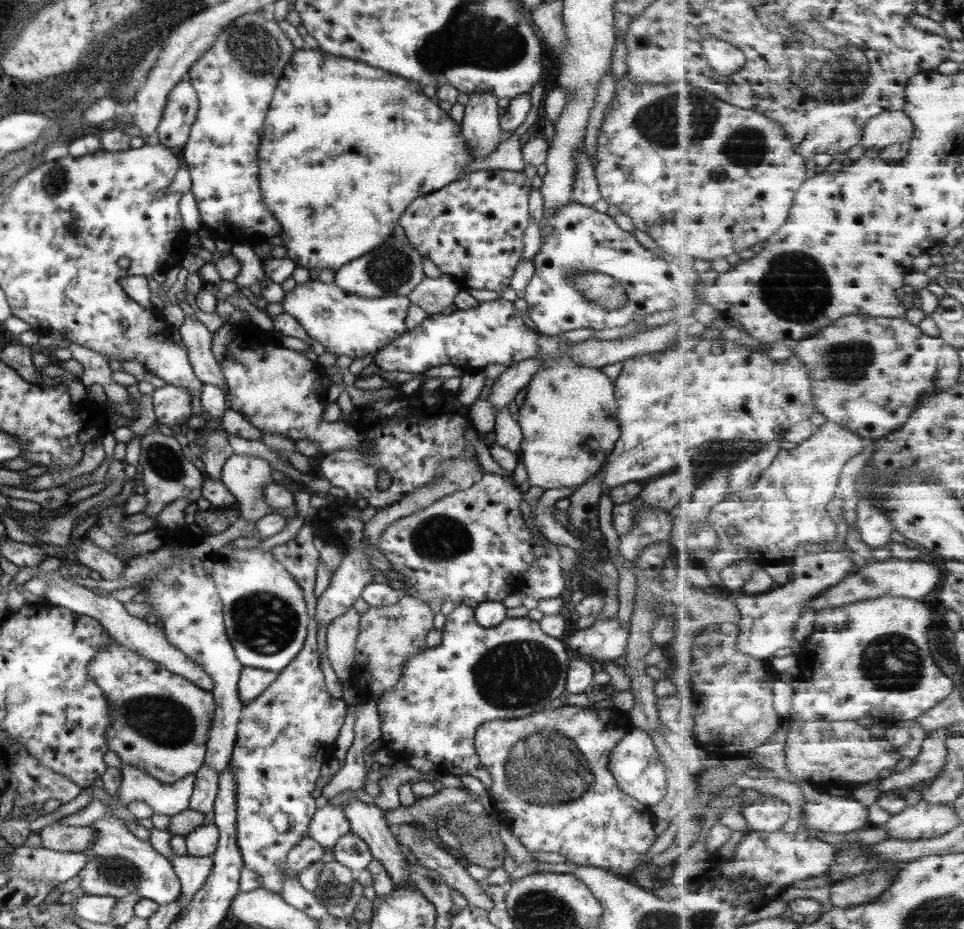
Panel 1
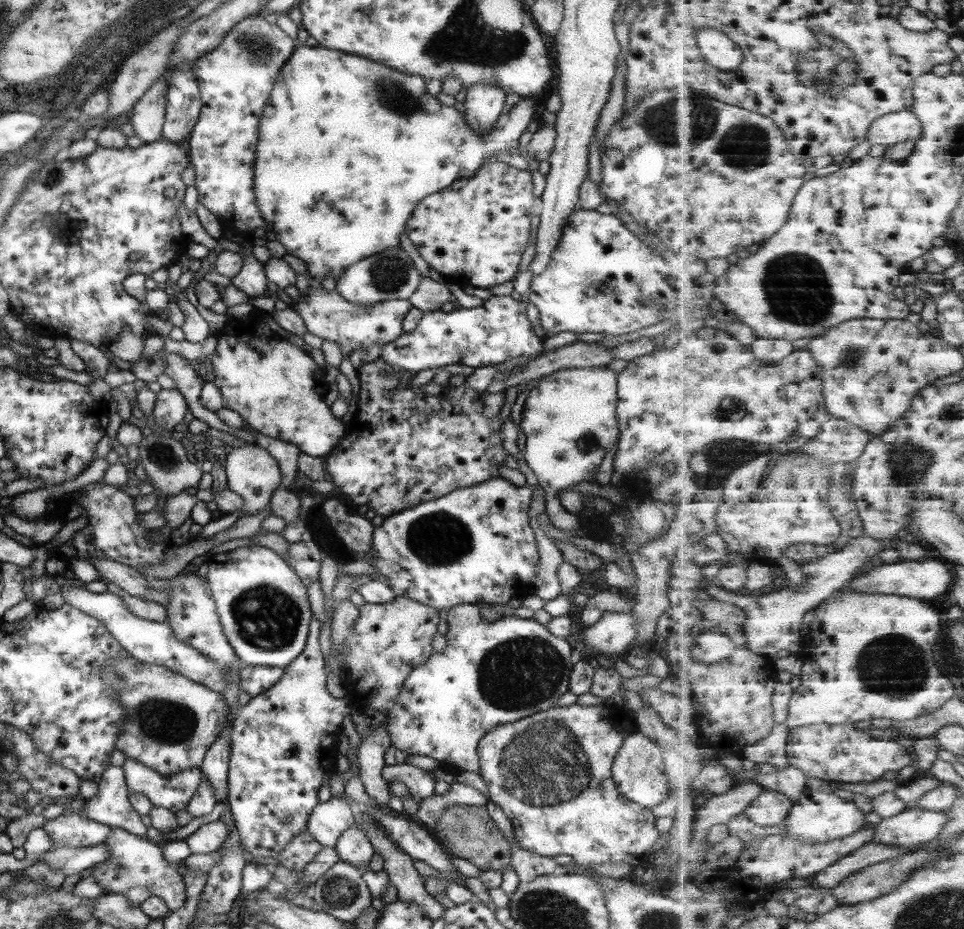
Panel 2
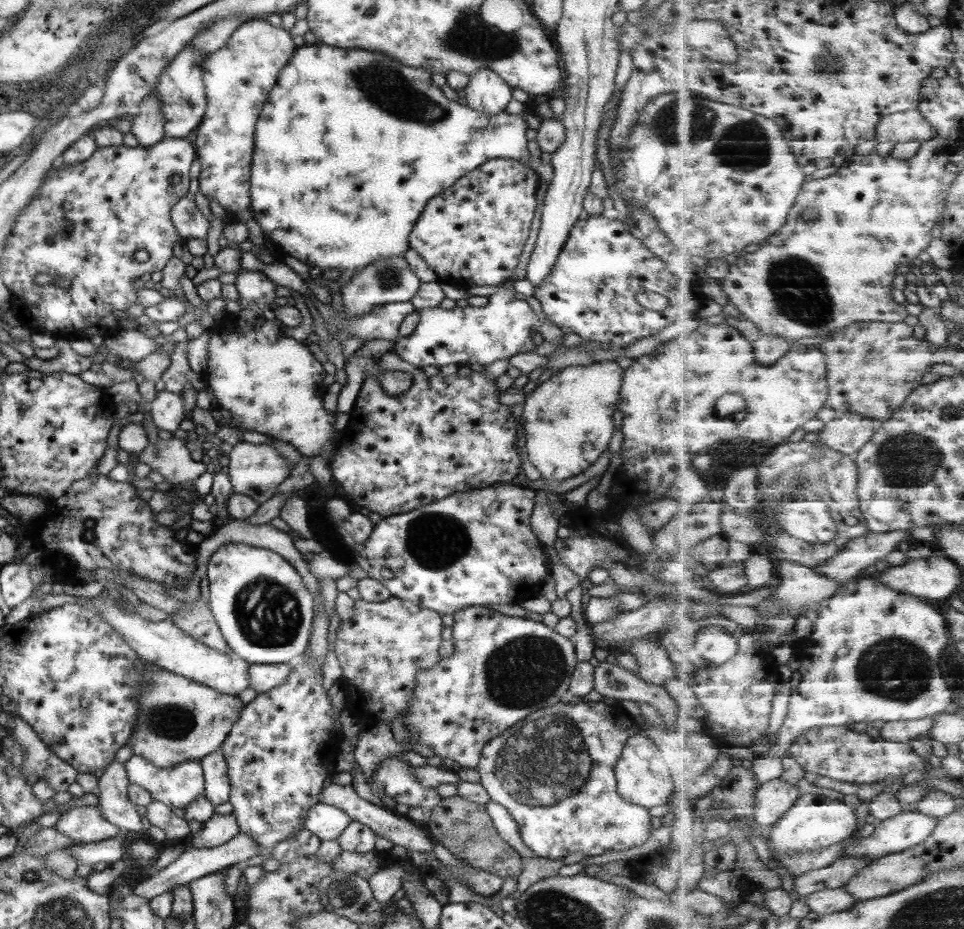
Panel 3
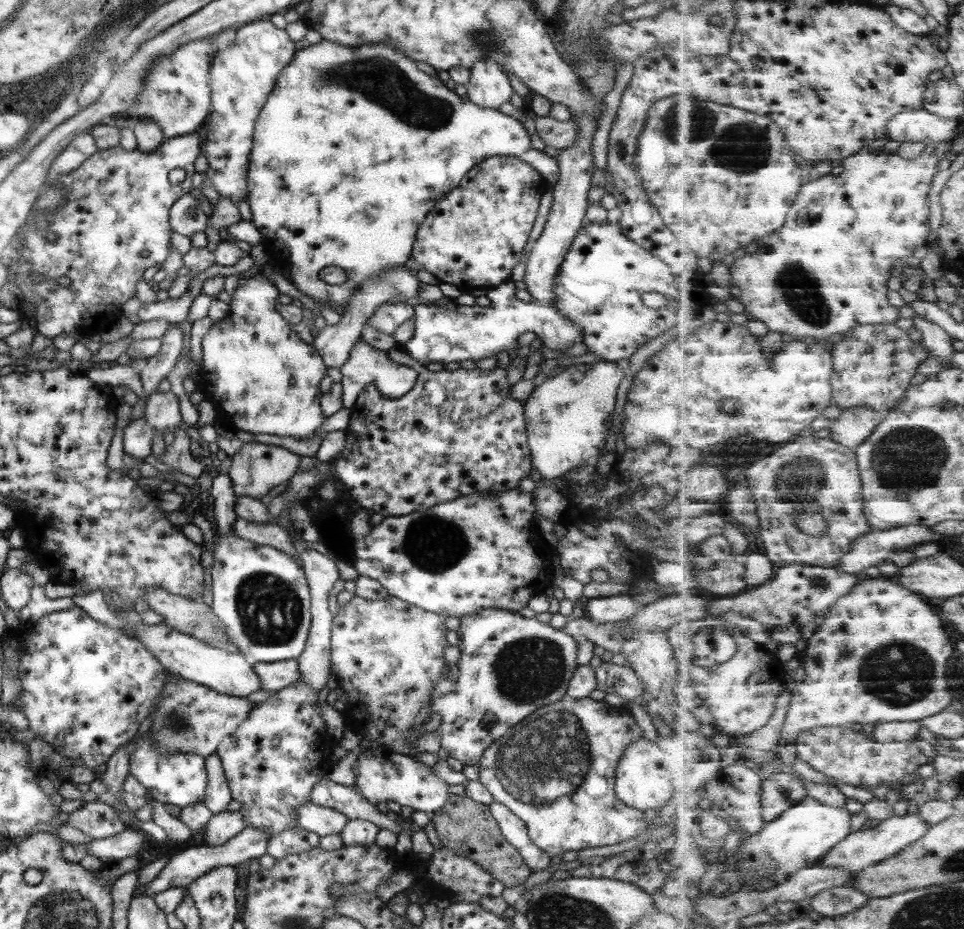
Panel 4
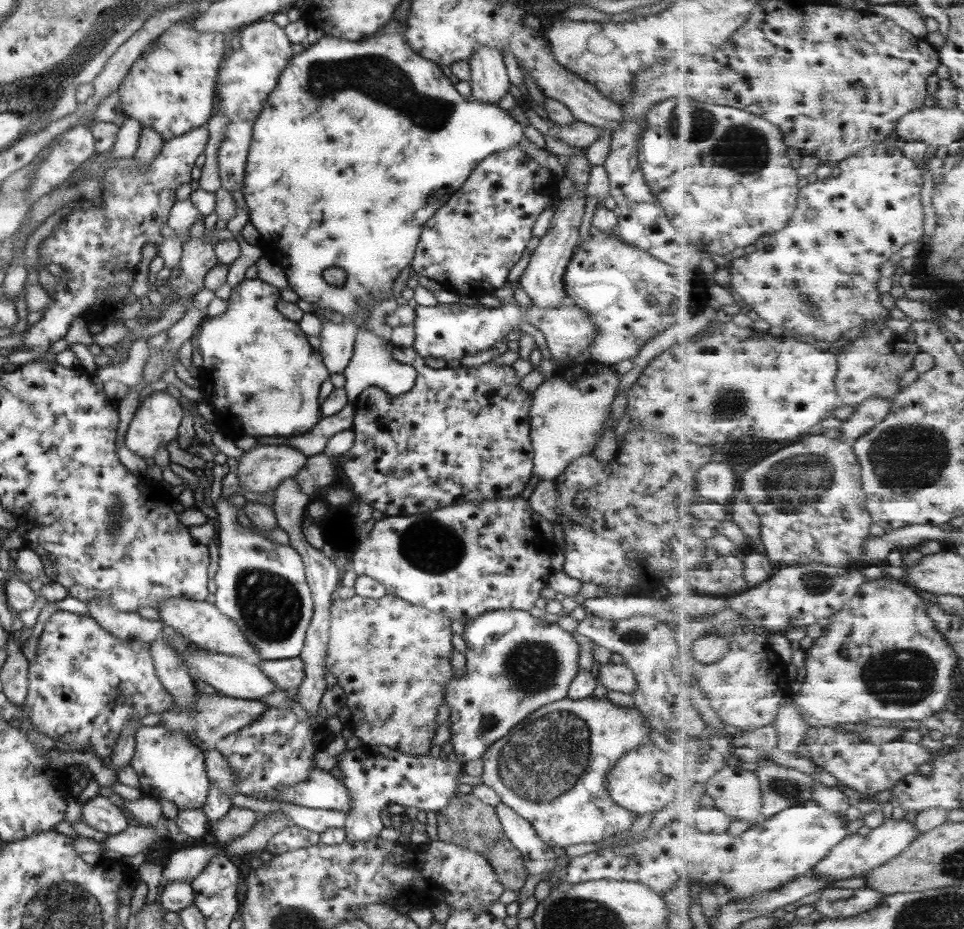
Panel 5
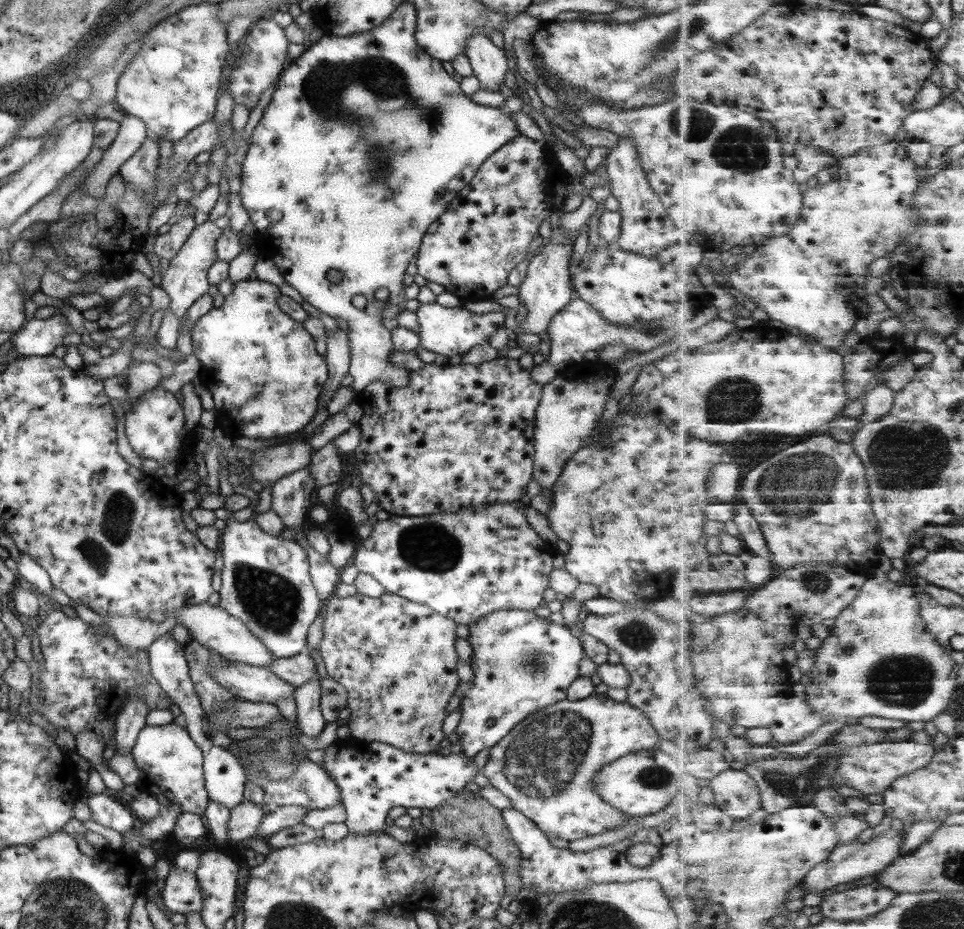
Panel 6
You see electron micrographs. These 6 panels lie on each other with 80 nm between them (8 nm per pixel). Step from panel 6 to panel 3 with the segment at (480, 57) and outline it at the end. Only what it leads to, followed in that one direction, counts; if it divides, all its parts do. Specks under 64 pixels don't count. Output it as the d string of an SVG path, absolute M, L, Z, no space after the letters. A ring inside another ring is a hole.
M480 68L465 85L463 99L481 116L495 116L511 100L511 91L492 70Z

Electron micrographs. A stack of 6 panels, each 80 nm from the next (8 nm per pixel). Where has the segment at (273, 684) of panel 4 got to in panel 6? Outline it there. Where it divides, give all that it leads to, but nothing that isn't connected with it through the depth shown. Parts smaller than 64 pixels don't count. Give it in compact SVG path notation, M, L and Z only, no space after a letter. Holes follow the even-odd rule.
M307 651L297 653L289 658L275 659L270 664L268 670L294 688L300 687L317 674L313 659Z

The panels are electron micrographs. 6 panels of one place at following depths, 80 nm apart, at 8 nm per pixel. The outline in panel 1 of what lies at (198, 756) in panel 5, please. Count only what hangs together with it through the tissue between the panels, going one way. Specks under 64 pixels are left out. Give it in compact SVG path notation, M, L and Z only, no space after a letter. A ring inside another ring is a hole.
M130 764L121 765L118 800L125 807L132 800L143 800L154 813L174 814L188 809L194 775L188 774L173 784L161 784Z

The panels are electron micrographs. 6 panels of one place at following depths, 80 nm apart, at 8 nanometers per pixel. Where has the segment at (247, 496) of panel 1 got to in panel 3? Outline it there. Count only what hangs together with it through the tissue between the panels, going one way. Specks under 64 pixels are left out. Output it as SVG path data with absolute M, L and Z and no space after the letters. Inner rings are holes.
M239 441L226 457L229 459L227 476L232 492L249 496L259 505L269 500L272 494L277 492L277 486L289 476L288 464L273 446L267 446L265 443L253 444Z

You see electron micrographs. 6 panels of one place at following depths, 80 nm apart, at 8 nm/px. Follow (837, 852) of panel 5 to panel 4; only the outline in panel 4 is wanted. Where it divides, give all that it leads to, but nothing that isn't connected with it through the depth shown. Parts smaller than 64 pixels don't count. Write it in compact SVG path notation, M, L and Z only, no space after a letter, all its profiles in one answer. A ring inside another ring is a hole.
M919 814L893 815L872 828L852 832L824 856L820 865L827 868L845 868L847 872L851 872L851 878L856 879L863 869L899 854L904 848L923 838L929 829L930 824Z

